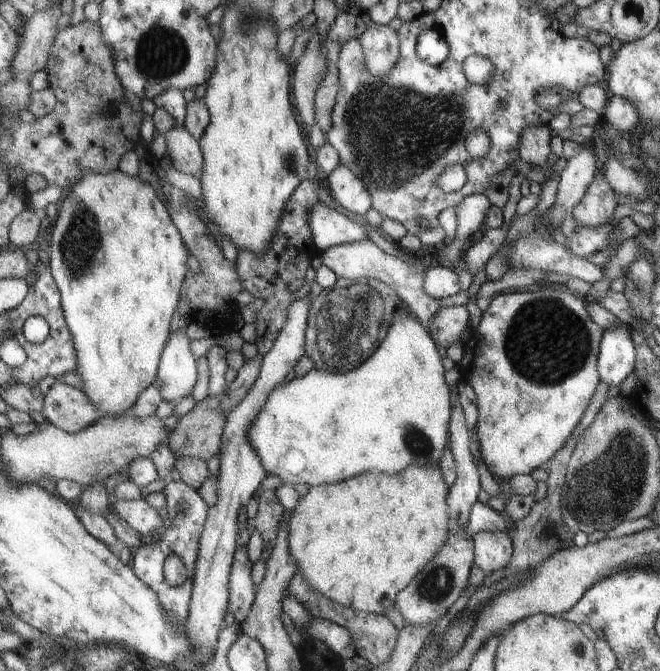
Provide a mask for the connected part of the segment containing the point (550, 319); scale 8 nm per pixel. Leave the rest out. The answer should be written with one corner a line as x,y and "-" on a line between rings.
545,281
539,282
540,289
536,292
504,292
493,296
488,309
483,313
481,323
478,329
471,334
470,338
463,342
463,358
458,362
458,368
461,380
470,384
475,390
477,396
478,417
475,425
475,433
479,440
479,450
481,458
489,467
491,474
496,474
508,482
514,475
530,475
538,467
548,465
549,460
565,445
574,431
576,425
580,422
589,405
590,399
598,386
600,380
600,371
597,367
597,360
601,352
600,338
602,336
602,327
595,323
591,316
588,316
584,302
574,296
570,291
562,291
562,287
556,289
556,284

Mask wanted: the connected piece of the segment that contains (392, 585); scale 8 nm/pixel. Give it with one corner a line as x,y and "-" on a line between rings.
410,465
402,469
402,474
382,474
382,472
360,473
358,478
352,477
345,481
334,484
322,483
309,488
305,496
299,497
298,506
292,510
291,519
288,523
289,549
293,557
297,560
297,568
307,580
309,587
317,593
323,594
331,601
337,602
345,607
355,608
357,611
380,615
380,612
388,610
394,606
394,598
398,592
406,588
410,581
432,560
438,551
446,544
451,520
448,510
449,486
445,483
442,471
438,465

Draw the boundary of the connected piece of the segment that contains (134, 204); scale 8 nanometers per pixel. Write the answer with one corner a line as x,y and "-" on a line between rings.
120,169
109,173
90,171
71,186
58,204
58,220
54,224
52,238
50,238
49,265
52,267
53,277
60,287
62,310
65,311
65,319
72,331
73,341
77,349
77,372
84,380
83,390
101,412
101,416
103,416
103,412
108,412
106,416
114,416
130,411
140,394
149,385
154,384
157,378
156,370
159,369
158,362
161,362
160,354
163,353
162,350
165,350
164,346
166,346
166,340
170,334
170,320
172,320
172,314
174,314
176,304
178,304
178,292
181,292
182,280
186,276
186,270
189,269
187,263
189,249
187,248
181,231
178,230
172,215
169,213
168,206
160,199
153,184
142,181
138,175
128,175

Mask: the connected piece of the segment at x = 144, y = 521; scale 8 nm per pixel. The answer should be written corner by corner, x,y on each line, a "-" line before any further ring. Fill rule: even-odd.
113,498
110,507
141,535
146,535
150,530
160,529
163,526
158,510
152,508
146,499
125,501

